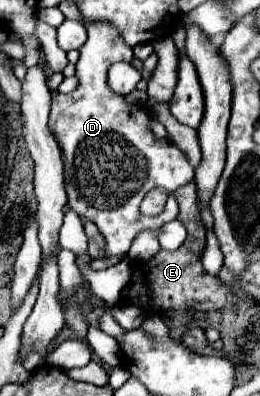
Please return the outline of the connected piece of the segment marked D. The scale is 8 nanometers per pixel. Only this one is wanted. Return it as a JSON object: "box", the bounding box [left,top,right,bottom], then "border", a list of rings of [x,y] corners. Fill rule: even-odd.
{"box":[49,22,195,256],"border":[[[89,22],[87,24],[89,40],[81,48],[81,58],[77,62],[79,72],[79,88],[71,94],[57,94],[53,98],[51,116],[49,116],[49,128],[61,148],[61,158],[65,164],[65,190],[69,196],[69,206],[73,212],[77,212],[81,218],[91,220],[99,232],[107,240],[105,252],[109,256],[115,254],[127,254],[127,248],[131,248],[135,236],[143,230],[159,230],[163,224],[171,222],[179,214],[179,206],[175,200],[175,190],[187,182],[193,180],[195,170],[191,168],[187,156],[169,140],[159,140],[149,122],[151,114],[147,112],[147,106],[143,104],[129,104],[125,96],[115,94],[107,84],[107,70],[115,62],[131,62],[133,60],[133,48],[123,42],[119,36],[119,30],[109,22]],[[153,188],[163,188],[167,192],[167,204],[163,214],[155,218],[147,218],[139,212],[139,204],[145,198],[145,194]]]}

